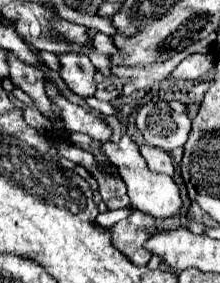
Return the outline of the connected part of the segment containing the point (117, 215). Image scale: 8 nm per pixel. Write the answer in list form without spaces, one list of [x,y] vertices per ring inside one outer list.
[[[129,205],[129,207],[123,207],[123,209],[115,209],[115,211],[107,211],[107,213],[99,213],[97,219],[95,219],[95,223],[101,225],[101,227],[111,227],[111,225],[115,225],[117,221],[125,219],[131,211],[133,211],[133,207]]]

